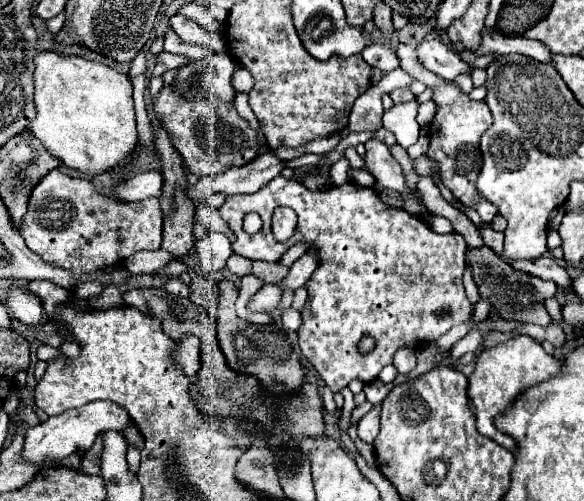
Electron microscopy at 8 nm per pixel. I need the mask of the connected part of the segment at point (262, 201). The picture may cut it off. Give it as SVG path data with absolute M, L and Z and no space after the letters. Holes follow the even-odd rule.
M284 176L274 178L260 192L252 196L230 196L220 208L224 222L236 234L232 250L240 256L276 262L290 246L296 242L310 242L320 254L320 266L308 280L308 302L302 308L302 326L298 330L298 344L302 354L314 364L322 380L332 392L340 392L350 380L358 378L362 382L372 382L378 378L386 364L392 364L392 356L400 346L420 346L424 342L436 340L452 326L468 322L472 316L472 304L466 296L462 284L464 272L464 252L466 244L460 234L436 234L428 224L414 218L404 210L388 208L372 188L362 188L354 182L344 186L322 188L320 192L310 192L296 180L286 180ZM278 206L288 206L296 212L298 224L286 242L278 242L272 236L270 220ZM250 212L258 212L264 222L262 230L248 235L243 230L243 218ZM362 334L376 338L376 348L362 356L356 348Z

